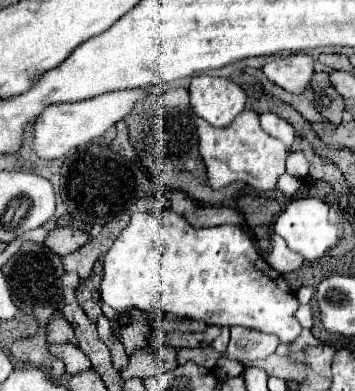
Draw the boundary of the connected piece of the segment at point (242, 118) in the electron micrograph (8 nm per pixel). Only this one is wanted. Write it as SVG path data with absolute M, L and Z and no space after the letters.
M169 89L167 93L161 95L161 103L163 107L179 107L191 113L191 119L197 125L199 151L207 167L209 185L213 189L226 187L233 181L243 181L251 187L257 187L259 191L273 191L277 187L277 179L285 173L285 159L289 151L285 143L273 139L271 135L263 133L263 129L259 129L259 115L255 111L245 109L241 115L235 117L235 121L229 127L215 129L207 125L207 121L193 115L189 107L189 93L185 89Z

